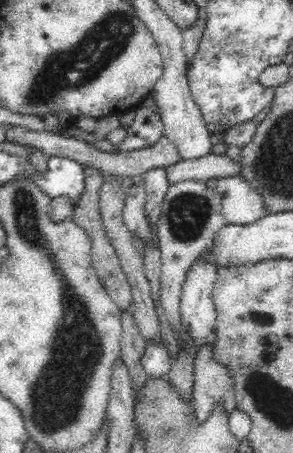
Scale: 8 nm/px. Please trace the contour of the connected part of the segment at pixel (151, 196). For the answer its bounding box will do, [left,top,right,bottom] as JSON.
[143,167,170,229]

